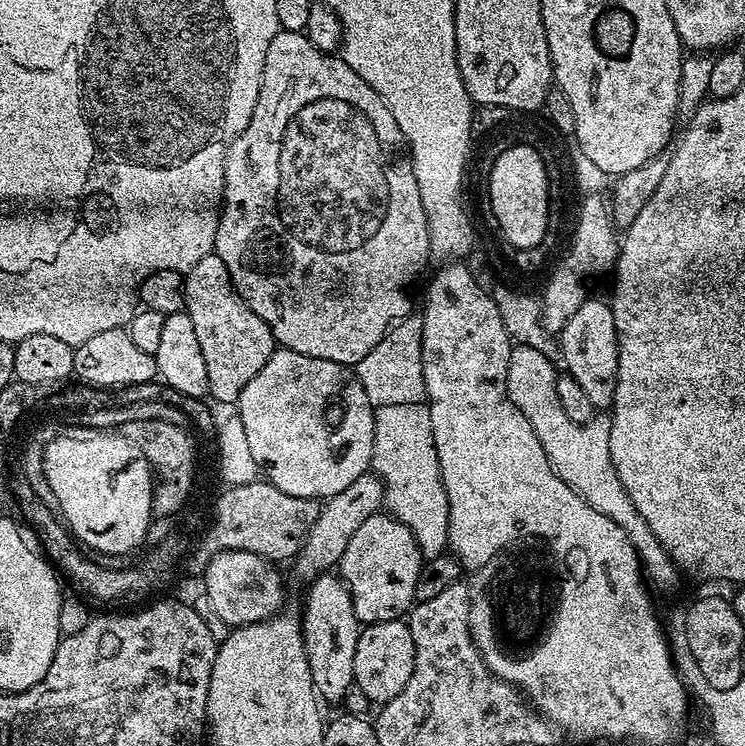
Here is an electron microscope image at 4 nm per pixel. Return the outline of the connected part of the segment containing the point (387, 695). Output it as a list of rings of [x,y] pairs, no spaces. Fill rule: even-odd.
[[[403,619],[365,624],[360,629],[358,650],[354,650],[354,684],[366,693],[373,705],[379,706],[398,698],[410,674],[414,674],[414,637]]]

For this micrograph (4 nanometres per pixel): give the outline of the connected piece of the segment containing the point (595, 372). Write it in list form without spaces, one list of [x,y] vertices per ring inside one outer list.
[[[589,298],[578,306],[578,311],[565,324],[558,335],[558,356],[564,359],[567,375],[582,386],[590,402],[598,410],[611,409],[614,398],[614,386],[618,378],[618,338],[614,326],[614,314],[607,299]]]

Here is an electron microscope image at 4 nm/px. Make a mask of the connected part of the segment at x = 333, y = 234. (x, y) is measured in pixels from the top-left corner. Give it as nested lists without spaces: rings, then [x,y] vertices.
[[[277,31],[276,37],[270,42],[270,50],[266,50],[266,66],[262,70],[262,86],[258,90],[258,106],[254,106],[254,114],[250,114],[250,126],[246,126],[246,130],[242,130],[242,134],[238,134],[234,138],[234,142],[228,144],[224,155],[224,202],[216,231],[214,255],[222,258],[222,262],[226,262],[226,270],[230,274],[232,284],[238,290],[238,294],[244,299],[246,306],[250,306],[250,310],[254,310],[254,314],[258,314],[258,318],[262,318],[262,322],[266,322],[266,326],[270,326],[272,337],[276,339],[277,345],[294,350],[298,354],[306,354],[310,358],[322,358],[326,362],[354,366],[359,360],[366,358],[366,354],[370,354],[370,350],[374,350],[374,346],[378,346],[378,342],[382,342],[382,338],[391,328],[396,327],[405,316],[413,311],[412,283],[415,282],[416,275],[423,270],[424,263],[430,260],[430,253],[428,251],[426,210],[422,210],[422,194],[418,194],[418,182],[414,178],[412,161],[404,135],[402,130],[398,130],[398,122],[394,122],[394,114],[390,114],[388,103],[370,85],[362,82],[362,78],[358,78],[358,74],[354,74],[354,70],[350,70],[350,66],[346,66],[343,58],[318,50],[318,46],[314,46],[314,42],[310,42],[304,32]]]

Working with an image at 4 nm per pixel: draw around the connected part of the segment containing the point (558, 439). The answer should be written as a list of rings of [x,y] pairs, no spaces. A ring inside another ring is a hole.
[[[525,344],[513,345],[510,354],[510,366],[506,370],[506,390],[510,402],[526,414],[534,434],[538,434],[538,442],[542,442],[542,450],[546,462],[598,514],[606,514],[610,522],[618,522],[622,530],[626,530],[628,541],[636,548],[640,555],[640,567],[651,585],[661,588],[664,592],[672,592],[680,584],[682,573],[676,567],[670,554],[654,538],[654,534],[646,526],[646,522],[634,510],[634,502],[630,502],[630,494],[626,494],[626,486],[618,479],[618,474],[610,458],[610,426],[611,419],[607,415],[598,414],[590,422],[579,424],[573,422],[562,410],[562,402],[558,402],[556,377],[558,369],[552,365],[553,357],[534,347]]]

